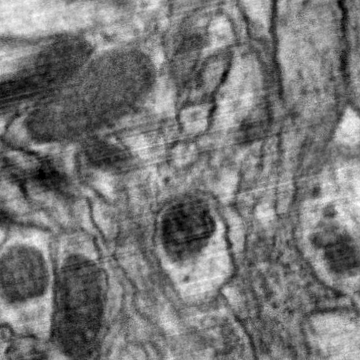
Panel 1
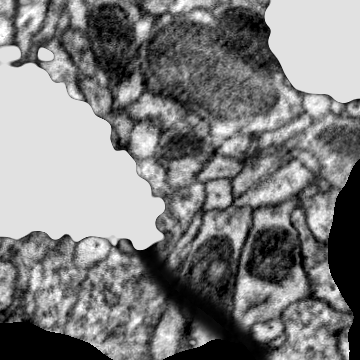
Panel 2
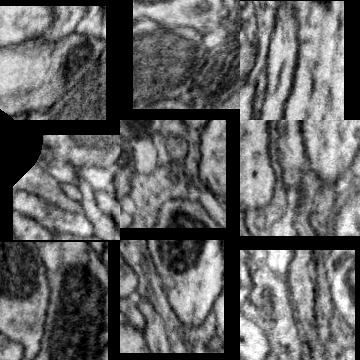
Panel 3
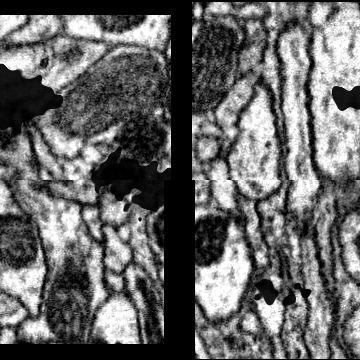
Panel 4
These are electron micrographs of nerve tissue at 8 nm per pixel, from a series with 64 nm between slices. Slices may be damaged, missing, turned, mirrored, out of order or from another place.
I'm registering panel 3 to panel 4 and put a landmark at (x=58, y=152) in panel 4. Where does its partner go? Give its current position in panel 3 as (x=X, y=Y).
(x=85, y=161)

